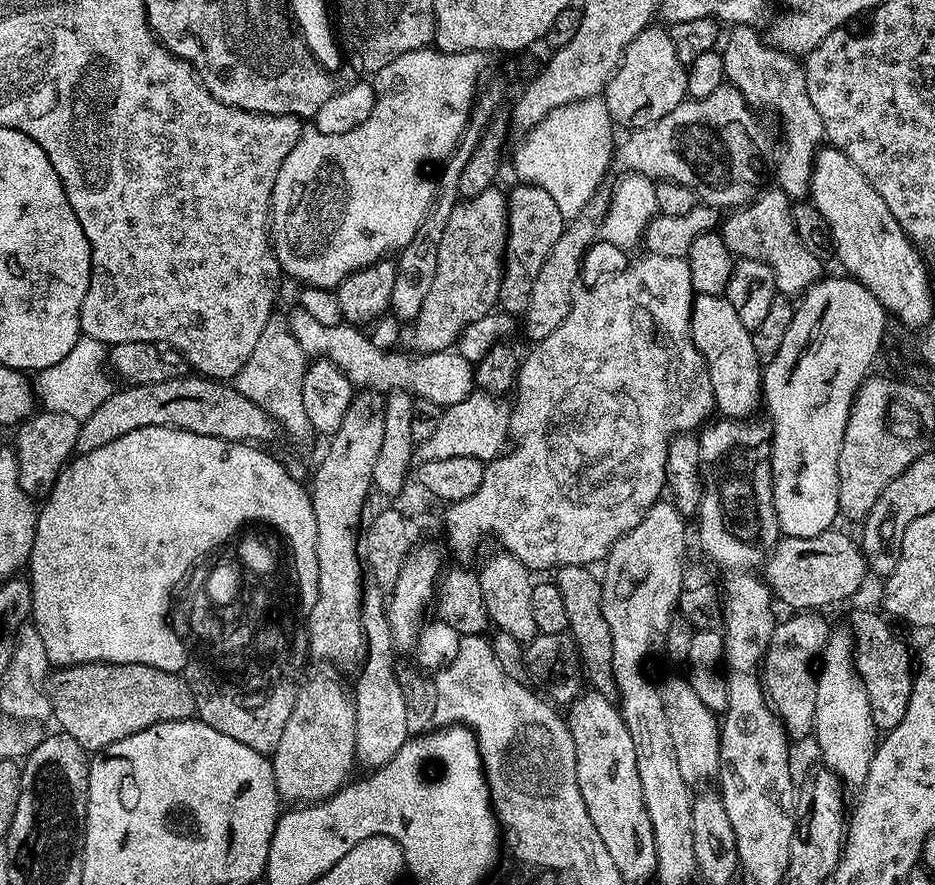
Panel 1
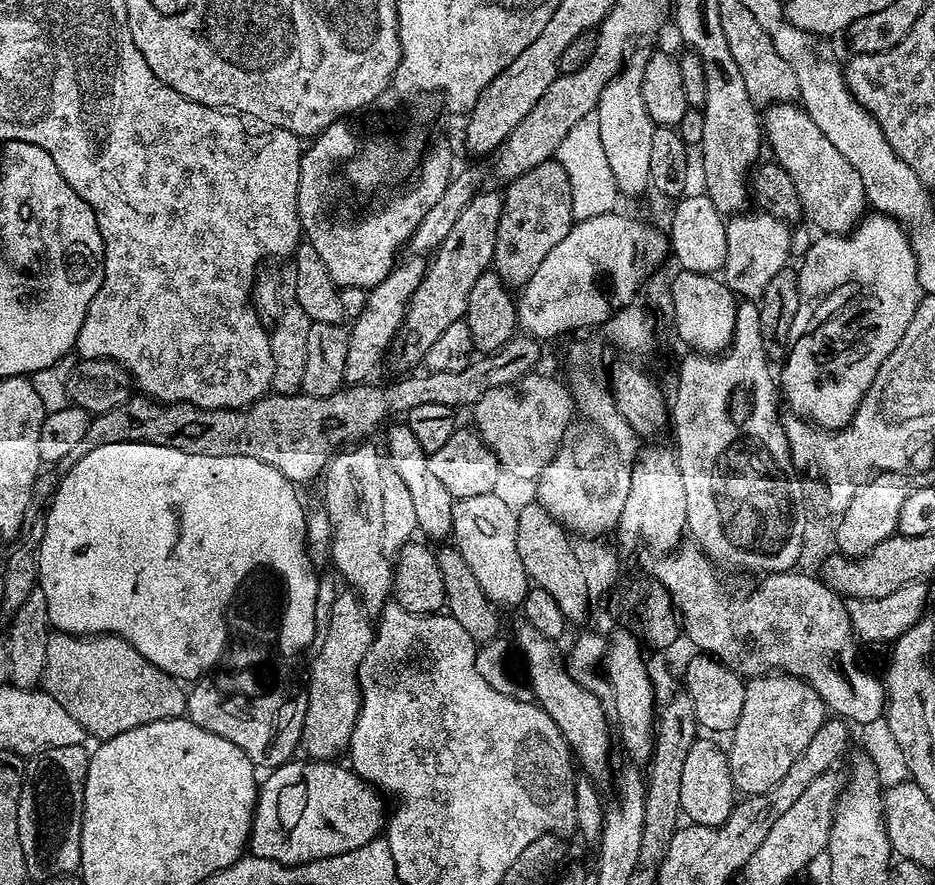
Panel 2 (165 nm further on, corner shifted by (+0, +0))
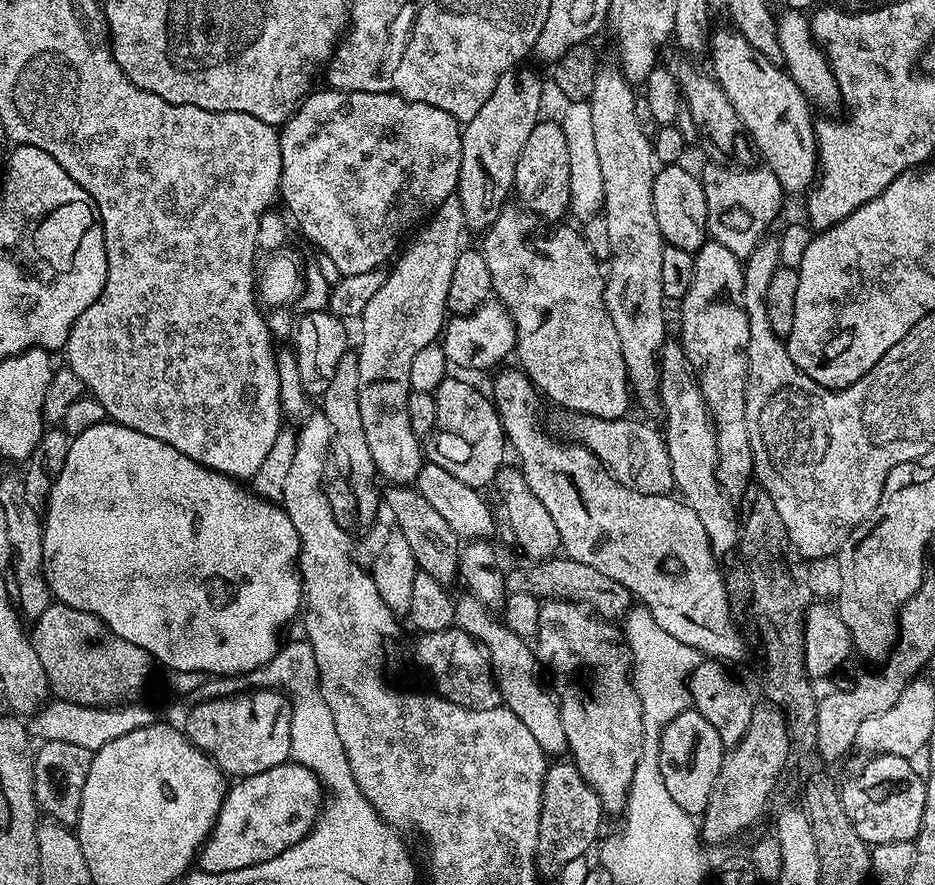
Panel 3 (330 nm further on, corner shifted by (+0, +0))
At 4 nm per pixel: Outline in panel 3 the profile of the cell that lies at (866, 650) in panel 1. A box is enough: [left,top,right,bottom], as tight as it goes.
[490,367,744,662]

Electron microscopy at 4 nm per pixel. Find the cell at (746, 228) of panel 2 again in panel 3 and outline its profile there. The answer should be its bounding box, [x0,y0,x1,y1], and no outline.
[702,162,786,262]

